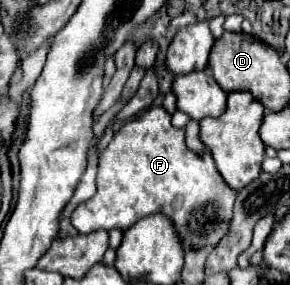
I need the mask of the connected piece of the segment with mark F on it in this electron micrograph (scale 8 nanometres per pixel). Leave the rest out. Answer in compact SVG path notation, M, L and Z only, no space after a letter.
M149 107L141 117L127 121L99 153L97 193L71 213L79 233L97 229L127 229L149 213L163 213L181 233L185 249L213 249L229 227L235 191L225 185L213 159L203 159L185 145L185 131L171 125L163 107Z

